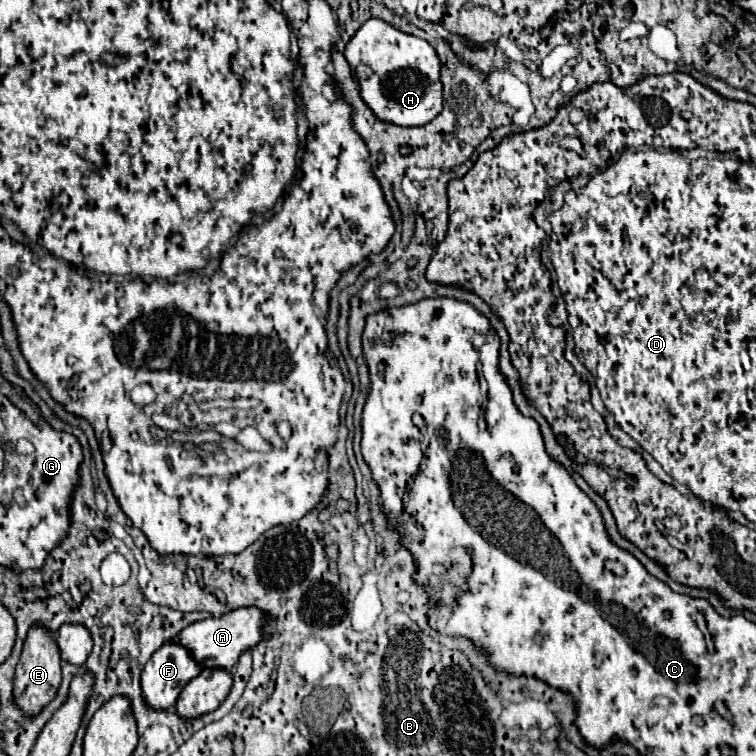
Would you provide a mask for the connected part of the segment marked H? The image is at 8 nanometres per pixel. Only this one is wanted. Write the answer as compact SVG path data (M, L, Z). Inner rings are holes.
M369 19L347 43L345 59L351 67L365 63L373 69L373 73L367 79L359 81L359 85L363 101L373 109L379 119L403 127L419 127L441 113L441 61L435 49L425 39L403 33L383 19Z

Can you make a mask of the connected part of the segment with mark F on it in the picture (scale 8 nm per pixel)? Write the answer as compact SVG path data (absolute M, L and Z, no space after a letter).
M167 641L147 661L141 673L141 689L145 701L155 709L167 709L175 705L181 689L199 675L203 667L187 655L187 647Z

